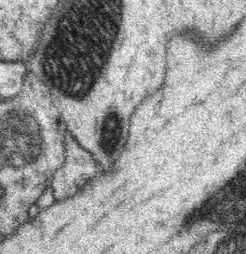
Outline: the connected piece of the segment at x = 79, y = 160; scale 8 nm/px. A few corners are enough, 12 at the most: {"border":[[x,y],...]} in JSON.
{"border":[[68,130],[65,163],[49,185],[72,197],[99,173],[93,155]]}

